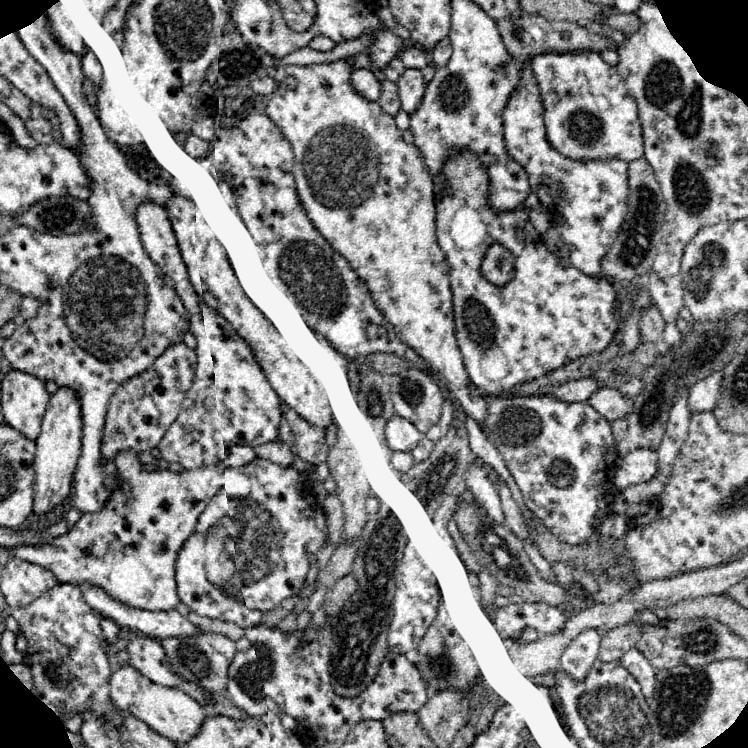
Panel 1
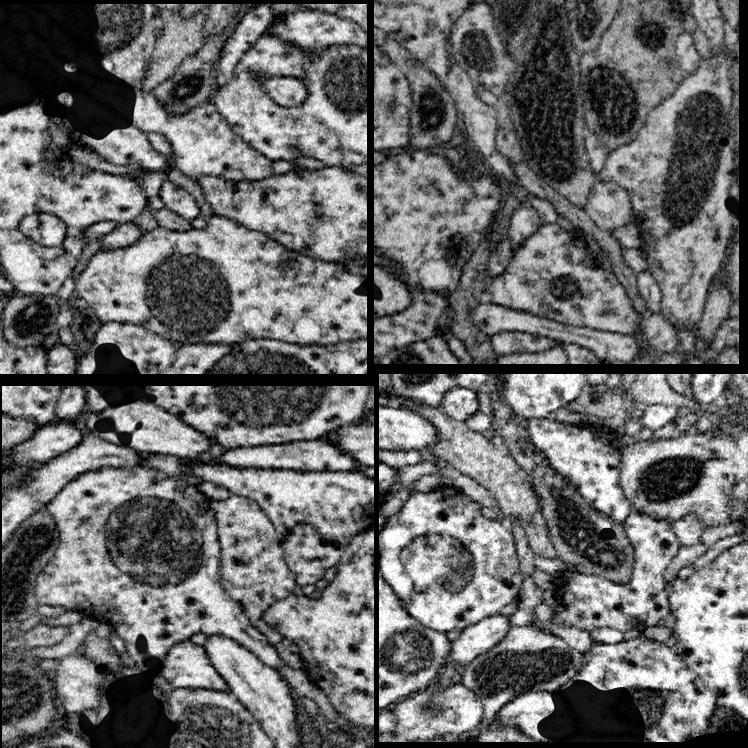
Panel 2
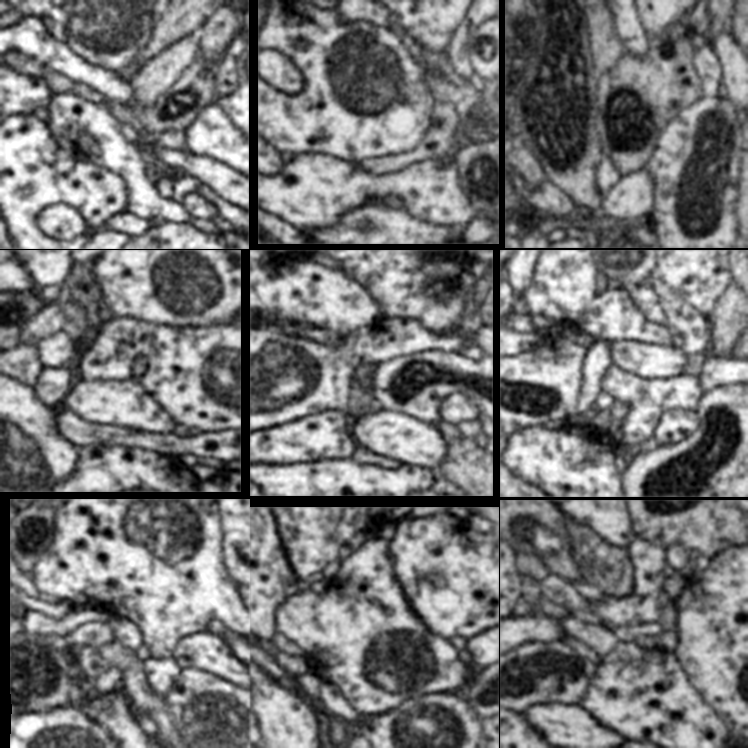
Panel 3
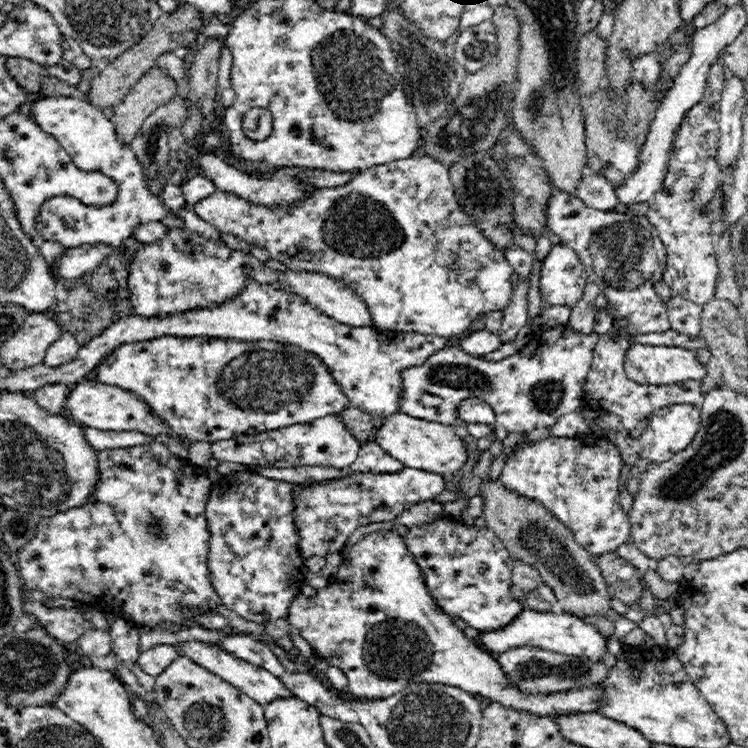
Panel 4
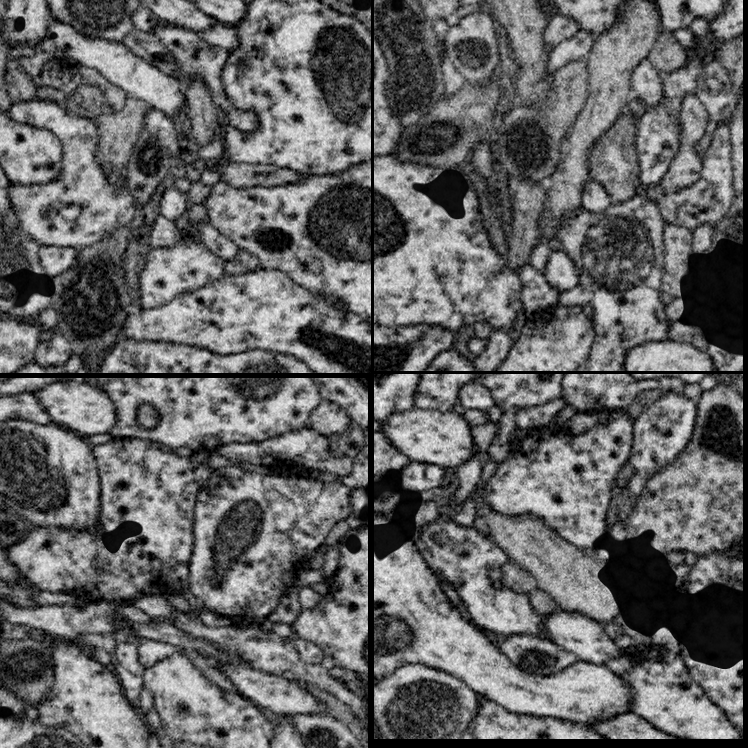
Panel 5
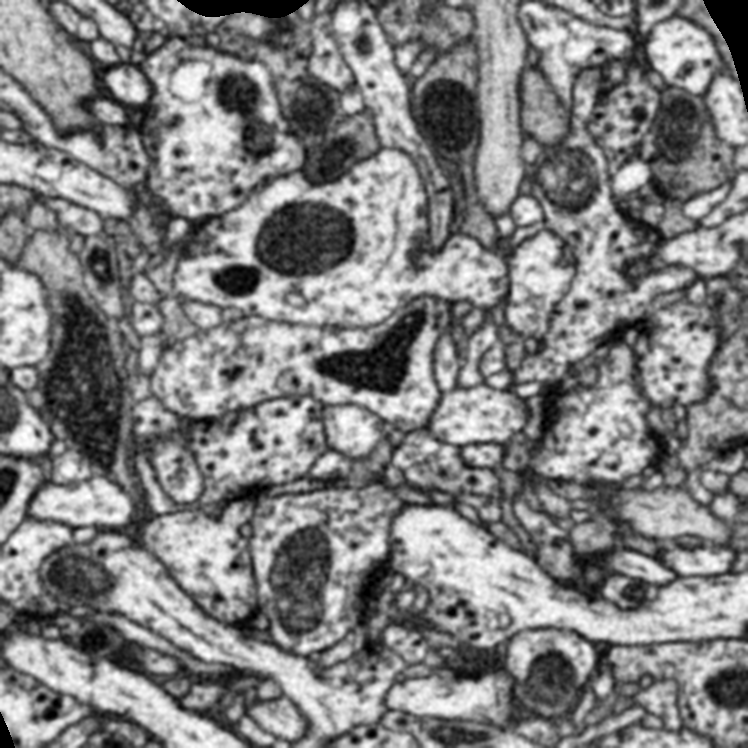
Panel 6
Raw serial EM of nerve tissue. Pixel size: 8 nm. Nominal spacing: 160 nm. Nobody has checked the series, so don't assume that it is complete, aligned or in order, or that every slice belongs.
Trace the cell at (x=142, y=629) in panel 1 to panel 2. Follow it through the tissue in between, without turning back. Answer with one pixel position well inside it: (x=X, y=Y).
(x=490, y=631)

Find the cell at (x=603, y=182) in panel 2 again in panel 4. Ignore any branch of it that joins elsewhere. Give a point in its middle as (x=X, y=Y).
(x=688, y=89)

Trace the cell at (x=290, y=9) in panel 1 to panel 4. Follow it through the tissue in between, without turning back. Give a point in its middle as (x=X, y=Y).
(x=88, y=136)

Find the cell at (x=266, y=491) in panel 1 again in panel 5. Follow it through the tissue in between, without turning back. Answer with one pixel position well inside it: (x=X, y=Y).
(x=463, y=556)

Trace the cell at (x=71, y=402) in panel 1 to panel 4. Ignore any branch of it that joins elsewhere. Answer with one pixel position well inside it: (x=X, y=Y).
(x=294, y=728)

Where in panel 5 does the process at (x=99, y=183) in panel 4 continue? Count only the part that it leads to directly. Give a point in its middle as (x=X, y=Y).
(x=30, y=155)

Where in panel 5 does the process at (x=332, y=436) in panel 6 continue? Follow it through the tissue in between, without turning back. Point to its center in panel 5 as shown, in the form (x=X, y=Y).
(x=329, y=419)

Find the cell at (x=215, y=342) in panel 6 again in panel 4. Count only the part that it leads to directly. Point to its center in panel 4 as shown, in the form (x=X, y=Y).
(x=369, y=364)

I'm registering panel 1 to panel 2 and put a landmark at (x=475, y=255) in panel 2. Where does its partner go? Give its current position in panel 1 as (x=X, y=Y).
(x=533, y=382)

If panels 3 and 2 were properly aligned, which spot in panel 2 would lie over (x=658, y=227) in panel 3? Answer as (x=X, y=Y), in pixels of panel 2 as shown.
(x=643, y=219)

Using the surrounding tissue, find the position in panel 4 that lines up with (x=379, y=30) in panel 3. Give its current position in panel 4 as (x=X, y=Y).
(x=371, y=36)

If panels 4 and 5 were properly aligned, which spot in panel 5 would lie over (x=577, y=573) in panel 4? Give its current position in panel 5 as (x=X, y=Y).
(x=571, y=563)

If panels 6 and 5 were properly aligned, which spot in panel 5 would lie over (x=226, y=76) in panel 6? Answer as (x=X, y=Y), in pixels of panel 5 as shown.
(x=335, y=41)

